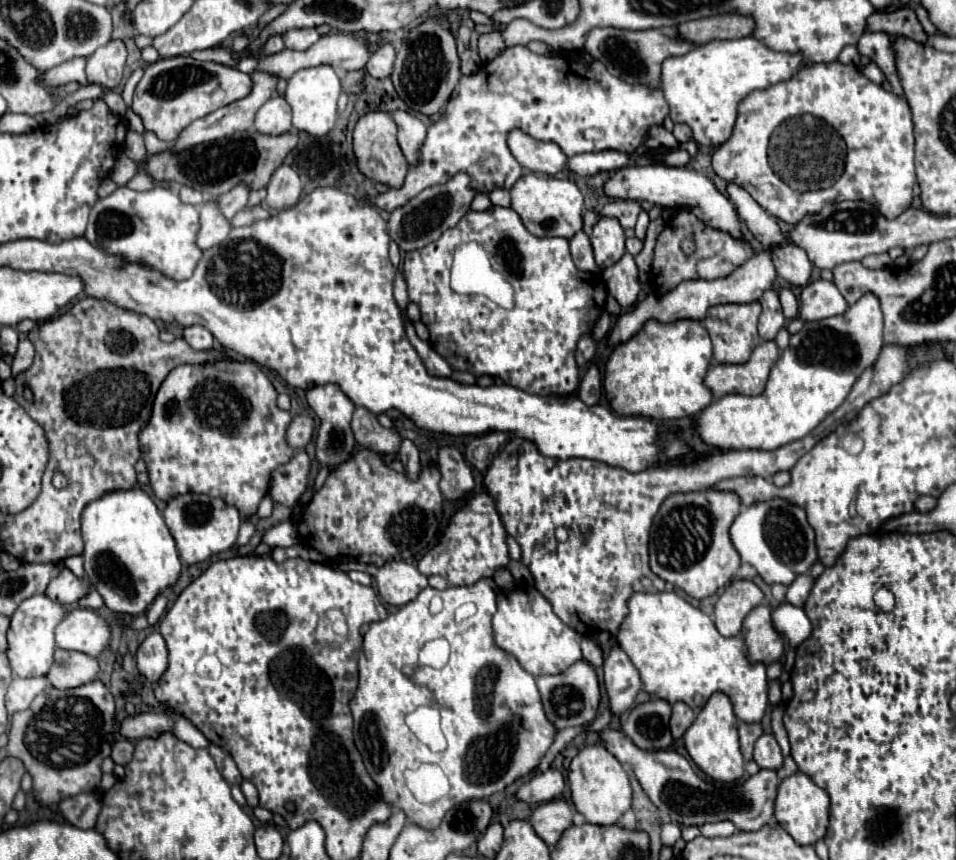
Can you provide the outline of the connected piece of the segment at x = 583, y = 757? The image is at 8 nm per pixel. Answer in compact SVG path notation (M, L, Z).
M602 745L584 747L570 763L568 783L572 789L572 801L578 813L594 825L614 825L632 805L630 777L622 769L620 761Z

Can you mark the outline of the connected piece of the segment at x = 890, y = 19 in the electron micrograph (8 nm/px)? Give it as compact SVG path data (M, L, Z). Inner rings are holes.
M898 9L894 13L882 13L876 11L874 15L868 17L868 31L884 31L890 33L892 37L908 37L916 43L926 45L928 37L924 33L924 29L920 27L920 23L916 21L916 15L912 9Z

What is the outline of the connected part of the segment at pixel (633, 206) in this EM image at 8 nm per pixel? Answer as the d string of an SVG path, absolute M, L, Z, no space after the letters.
M612 201L612 203L604 205L600 215L618 219L624 229L630 229L636 225L636 217L640 211L642 211L642 207L638 201Z

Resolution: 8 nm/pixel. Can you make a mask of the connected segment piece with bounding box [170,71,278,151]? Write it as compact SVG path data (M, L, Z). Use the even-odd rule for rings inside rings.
M254 71L254 73L252 73L252 81L254 81L254 87L252 87L252 93L250 93L248 97L244 97L244 99L240 99L240 101L234 101L234 103L226 105L226 107L220 107L220 109L216 109L214 113L210 113L210 115L206 115L206 117L202 117L202 119L198 119L198 121L194 121L192 125L188 125L188 127L180 133L180 137L170 143L170 151L186 151L188 147L194 147L196 143L216 141L216 139L228 137L228 135L232 135L232 133L236 133L236 131L246 131L246 129L250 129L252 123L254 123L256 111L272 97L272 91L274 91L278 79L272 77L272 75Z

